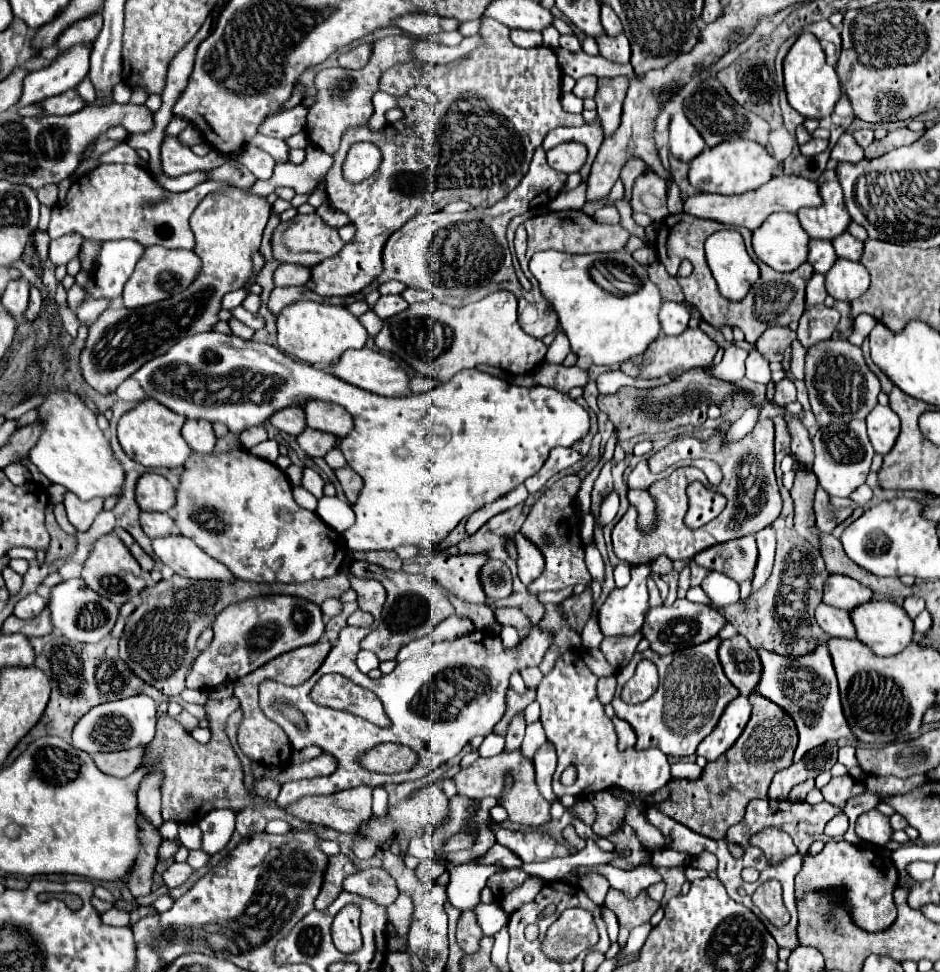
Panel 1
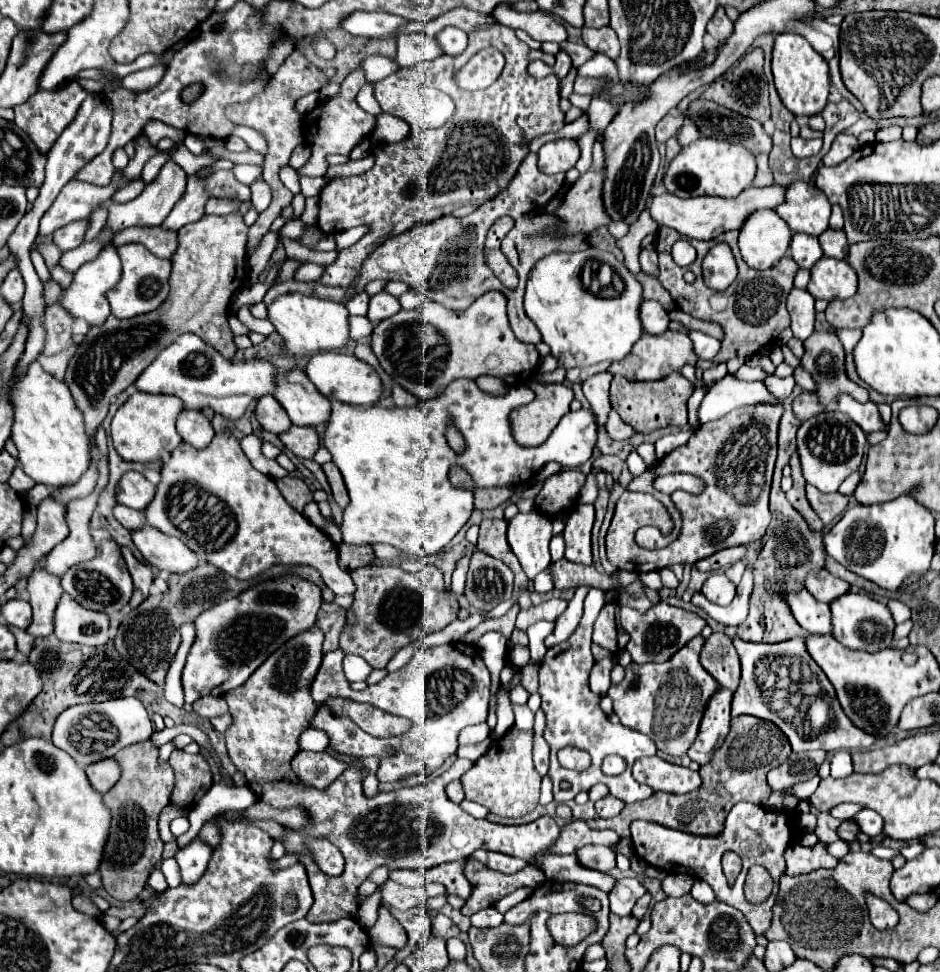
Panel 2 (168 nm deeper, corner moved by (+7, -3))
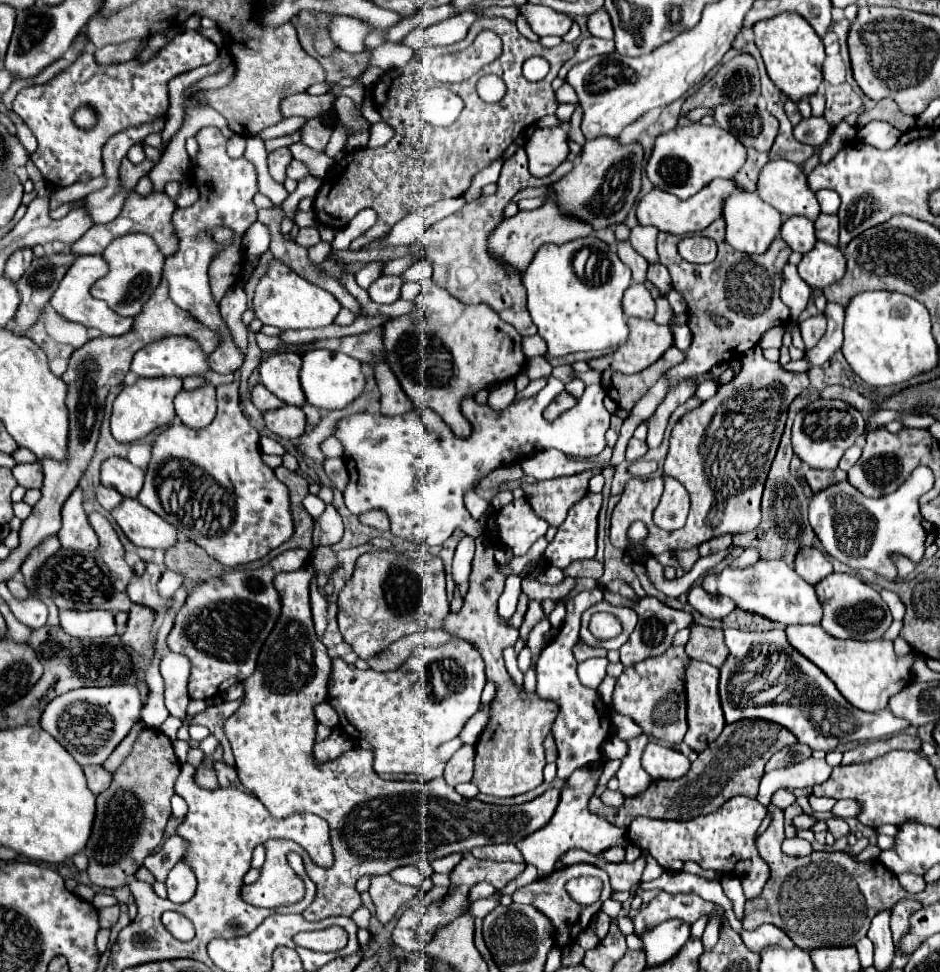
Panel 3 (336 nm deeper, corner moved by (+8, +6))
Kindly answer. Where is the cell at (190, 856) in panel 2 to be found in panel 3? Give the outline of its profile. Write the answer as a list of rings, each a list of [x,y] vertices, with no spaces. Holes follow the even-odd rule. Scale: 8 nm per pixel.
[[[179,861],[167,875],[167,899],[173,903],[187,903],[191,899],[191,895],[195,893],[195,875],[193,871],[187,867],[187,863]]]

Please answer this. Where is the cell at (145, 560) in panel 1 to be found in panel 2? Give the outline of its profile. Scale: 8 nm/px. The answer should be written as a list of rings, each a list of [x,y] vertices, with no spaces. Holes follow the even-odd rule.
[[[122,548],[122,554],[124,554],[124,560],[126,560],[128,570],[130,570],[130,574],[132,574],[134,586],[140,588],[144,596],[148,596],[148,588],[150,588],[150,584],[152,584],[152,580],[154,580],[152,568],[146,568],[146,564],[138,562],[128,548]]]

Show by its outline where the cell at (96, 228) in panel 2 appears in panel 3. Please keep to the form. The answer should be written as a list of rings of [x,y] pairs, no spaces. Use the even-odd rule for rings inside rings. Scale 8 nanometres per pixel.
[[[125,159],[123,165],[121,165],[121,181],[127,181],[127,189],[133,189],[133,187],[137,185],[137,181],[139,181],[143,175],[147,175],[153,167],[155,167],[155,163],[153,163],[151,159],[145,159],[145,161],[139,163],[139,165],[133,165],[133,163],[129,163],[129,161]]]

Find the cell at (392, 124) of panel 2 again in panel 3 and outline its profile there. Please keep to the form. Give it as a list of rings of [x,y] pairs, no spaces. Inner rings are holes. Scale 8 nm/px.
[[[379,121],[379,123],[375,123],[375,125],[371,127],[371,137],[369,137],[367,147],[379,147],[379,145],[385,145],[385,143],[389,141],[391,135],[393,135],[393,133],[391,133],[391,127],[389,127],[387,123]]]

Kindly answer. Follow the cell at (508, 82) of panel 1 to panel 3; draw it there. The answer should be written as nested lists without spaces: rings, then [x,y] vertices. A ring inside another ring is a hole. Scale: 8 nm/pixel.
[[[495,17],[475,21],[467,31],[467,37],[457,45],[451,47],[425,45],[423,49],[415,51],[411,61],[405,63],[403,67],[383,71],[379,83],[373,87],[373,103],[379,109],[385,123],[395,131],[395,135],[383,147],[357,149],[345,153],[345,157],[333,167],[331,171],[333,175],[329,177],[327,173],[313,205],[319,223],[329,227],[343,227],[361,209],[373,209],[377,213],[377,223],[369,231],[365,231],[359,239],[355,239],[351,247],[351,251],[359,251],[373,241],[381,241],[391,231],[391,227],[405,215],[447,197],[461,197],[469,189],[473,175],[491,165],[495,159],[499,159],[523,129],[535,125],[535,121],[539,121],[541,117],[555,113],[557,101],[551,89],[551,81],[557,77],[561,65],[573,57],[573,53],[575,47],[571,43],[561,43],[553,49],[545,49],[539,43],[531,43],[517,31],[513,21]],[[483,29],[491,29],[497,35],[501,35],[503,41],[501,57],[485,65],[477,75],[473,75],[467,81],[446,83],[449,89],[427,85],[427,79],[435,79],[431,73],[433,59],[467,47],[475,39],[475,35],[479,35]],[[533,55],[541,55],[551,63],[551,71],[541,83],[529,83],[521,73],[521,65]],[[485,73],[499,75],[507,85],[507,95],[499,103],[493,105],[483,103],[475,91],[477,79]],[[416,101],[423,119],[415,113]]]

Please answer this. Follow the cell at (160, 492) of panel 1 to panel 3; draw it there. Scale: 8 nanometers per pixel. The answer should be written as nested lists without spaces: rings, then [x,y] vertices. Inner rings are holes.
[[[111,457],[101,465],[101,483],[105,487],[117,489],[123,497],[137,497],[143,487],[143,469],[131,465],[123,457]]]

